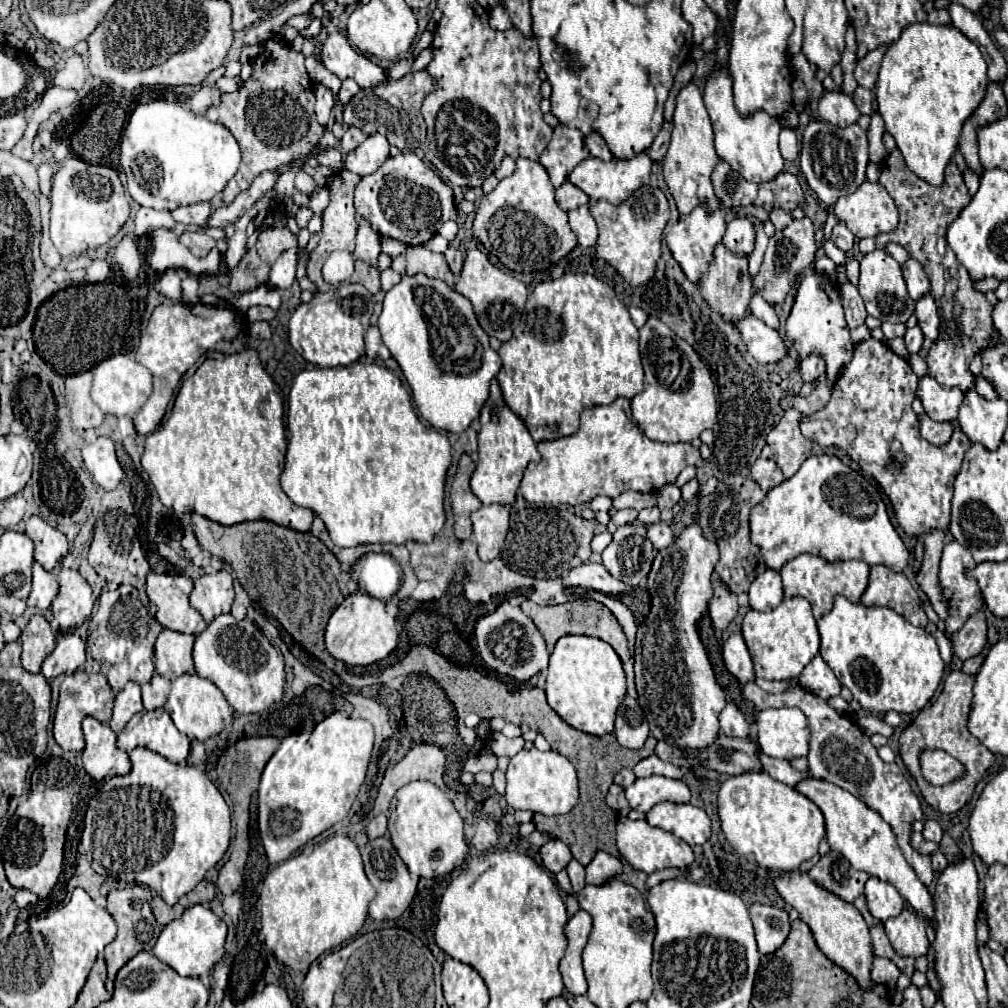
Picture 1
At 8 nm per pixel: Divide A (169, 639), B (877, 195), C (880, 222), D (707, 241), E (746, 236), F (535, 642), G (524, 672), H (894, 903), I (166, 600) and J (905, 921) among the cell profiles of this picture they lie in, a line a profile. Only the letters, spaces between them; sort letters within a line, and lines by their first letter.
A
B C
D
E
F G
H
I
J

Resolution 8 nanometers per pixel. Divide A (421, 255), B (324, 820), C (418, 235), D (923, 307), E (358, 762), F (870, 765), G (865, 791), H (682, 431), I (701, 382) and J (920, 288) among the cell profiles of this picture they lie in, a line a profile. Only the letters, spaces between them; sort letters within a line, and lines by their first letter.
A
B E
C
D
F G
H I
J

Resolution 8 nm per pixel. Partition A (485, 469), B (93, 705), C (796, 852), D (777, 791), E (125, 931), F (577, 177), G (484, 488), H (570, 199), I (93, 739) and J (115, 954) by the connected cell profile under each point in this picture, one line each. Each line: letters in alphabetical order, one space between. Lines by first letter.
A G
B
C D
E J
F
H
I

